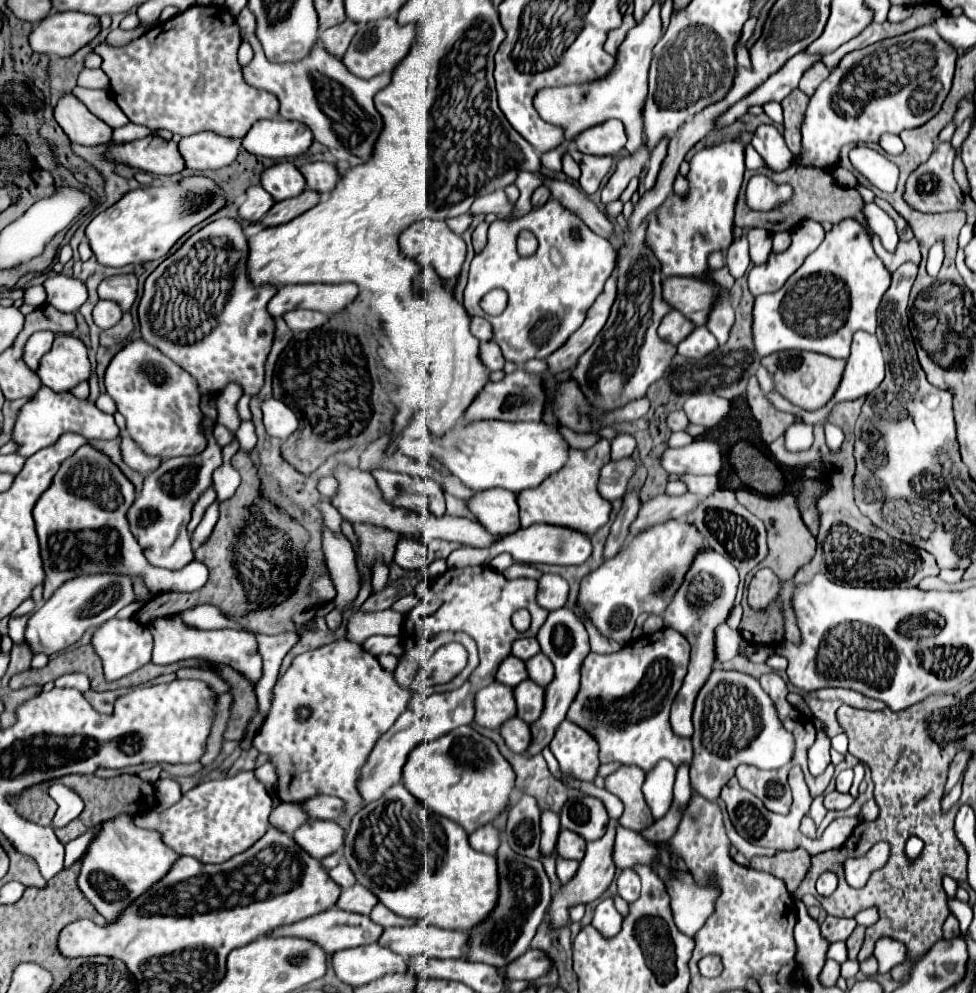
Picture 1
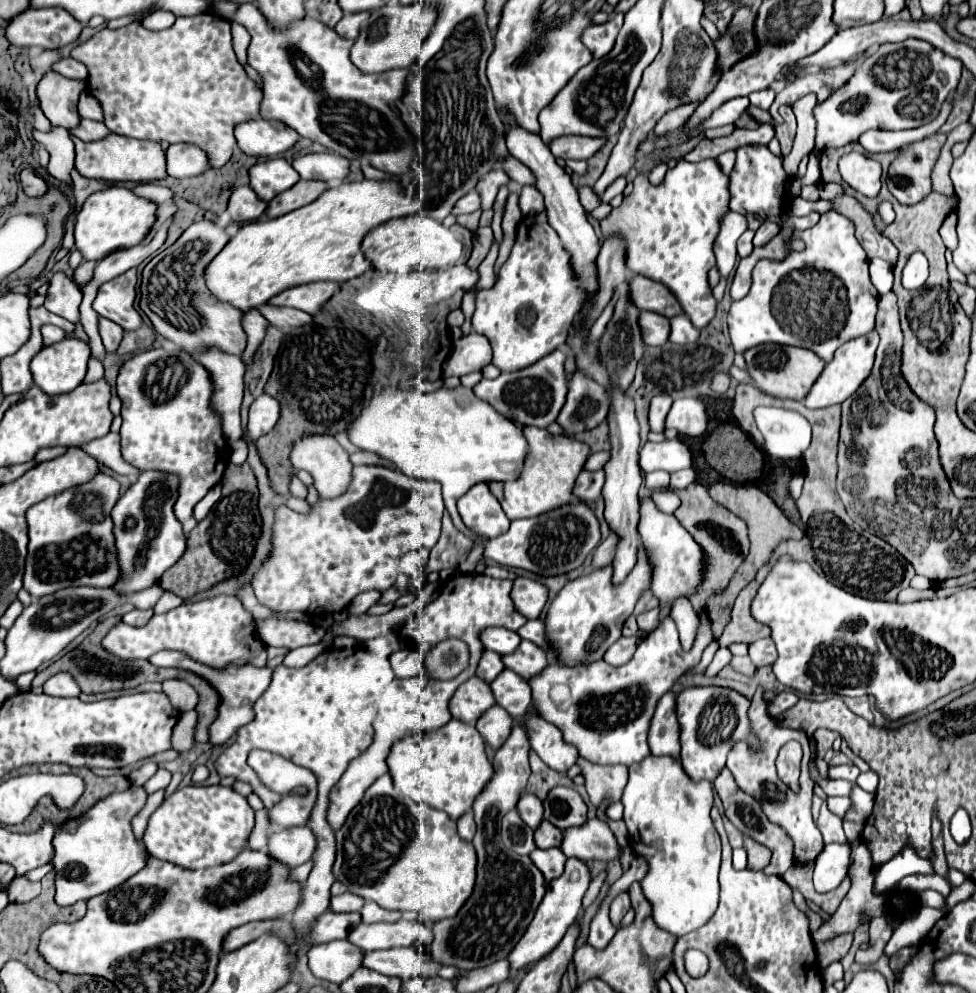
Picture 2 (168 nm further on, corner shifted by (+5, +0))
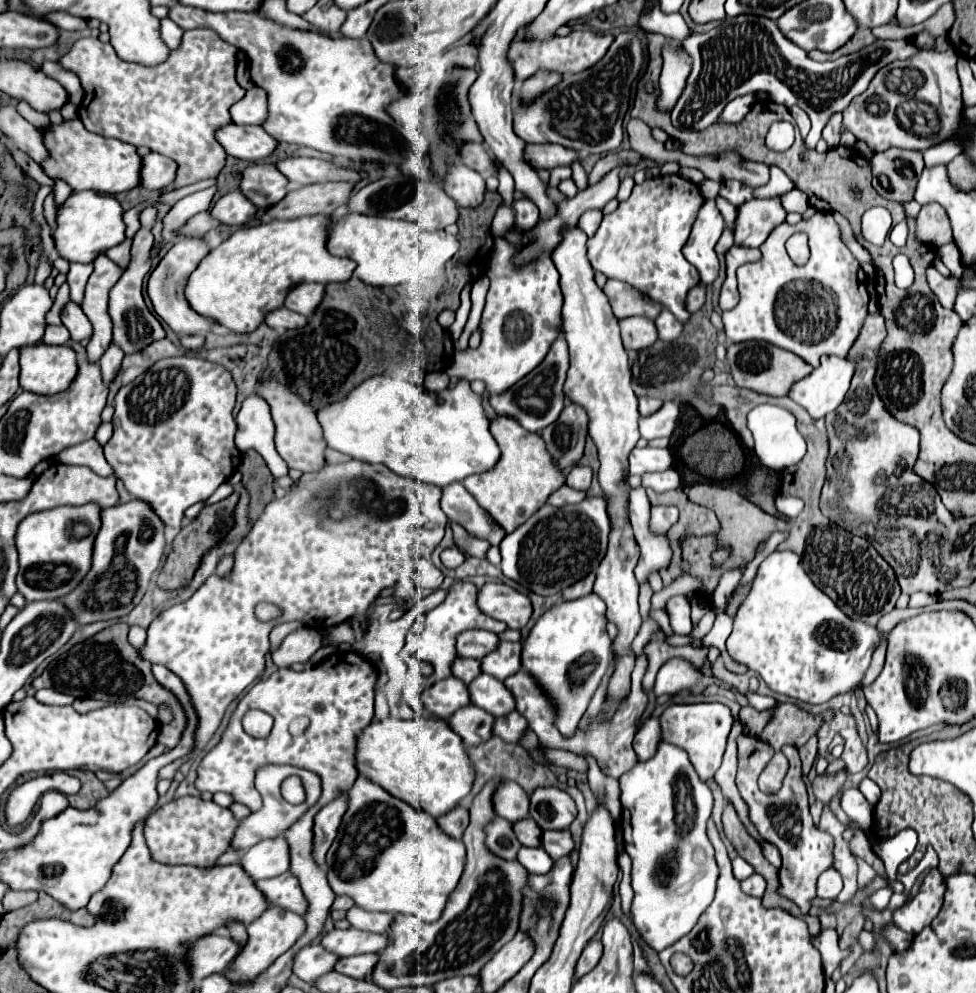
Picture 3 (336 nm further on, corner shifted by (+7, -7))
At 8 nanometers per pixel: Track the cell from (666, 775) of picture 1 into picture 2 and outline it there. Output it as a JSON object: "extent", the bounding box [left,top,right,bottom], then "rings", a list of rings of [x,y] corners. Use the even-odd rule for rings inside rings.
{"extent":[622,757,720,937],"rings":[[[646,757],[642,763],[636,763],[630,767],[630,779],[628,779],[628,785],[624,789],[624,797],[622,797],[622,805],[624,805],[624,821],[628,825],[628,831],[630,831],[630,845],[634,849],[634,853],[646,857],[648,861],[648,875],[640,881],[642,885],[642,891],[646,895],[646,899],[652,903],[652,917],[656,921],[658,927],[670,931],[672,935],[676,937],[682,937],[686,933],[692,933],[696,929],[700,929],[704,923],[708,923],[708,919],[712,919],[712,915],[716,913],[716,907],[718,907],[718,869],[720,869],[720,837],[712,825],[712,819],[710,819],[710,809],[712,809],[712,783],[708,781],[698,781],[694,783],[682,769],[680,761],[672,759],[672,757]]]}

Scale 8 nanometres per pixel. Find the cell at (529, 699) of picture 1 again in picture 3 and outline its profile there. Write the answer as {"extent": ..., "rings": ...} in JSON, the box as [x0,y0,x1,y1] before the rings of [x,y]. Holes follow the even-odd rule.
{"extent":[470,674,514,716],"rings":[[[480,674],[470,682],[470,704],[490,712],[492,716],[504,716],[510,710],[514,710],[514,698],[506,690],[504,682],[498,682],[498,678],[490,678],[488,674]]]}

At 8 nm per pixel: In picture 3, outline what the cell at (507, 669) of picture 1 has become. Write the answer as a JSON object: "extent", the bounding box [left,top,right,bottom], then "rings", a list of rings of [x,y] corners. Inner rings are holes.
{"extent":[452,658,480,684],"rings":[[[454,658],[454,662],[452,662],[452,676],[462,680],[464,684],[470,684],[478,674],[480,674],[480,660]]]}

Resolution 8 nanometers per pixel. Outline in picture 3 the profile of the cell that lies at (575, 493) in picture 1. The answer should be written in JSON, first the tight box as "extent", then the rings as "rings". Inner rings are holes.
{"extent":[464,416,566,534],"rings":[[[506,416],[490,420],[490,432],[494,440],[498,440],[500,460],[494,464],[494,470],[488,470],[486,474],[470,474],[470,478],[464,478],[464,488],[484,510],[490,512],[504,532],[510,534],[524,524],[548,500],[548,496],[564,484],[566,478],[554,466],[540,434],[524,430],[518,422]]]}

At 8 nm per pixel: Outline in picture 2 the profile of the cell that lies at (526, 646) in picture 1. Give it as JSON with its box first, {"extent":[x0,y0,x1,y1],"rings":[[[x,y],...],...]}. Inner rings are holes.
{"extent":[480,627,520,655],"rings":[[[490,627],[490,629],[484,629],[482,635],[480,635],[482,643],[486,649],[490,651],[496,651],[500,655],[508,655],[512,651],[516,651],[516,647],[520,645],[520,635],[514,633],[514,631],[508,631],[508,629],[500,629],[500,627]]]}

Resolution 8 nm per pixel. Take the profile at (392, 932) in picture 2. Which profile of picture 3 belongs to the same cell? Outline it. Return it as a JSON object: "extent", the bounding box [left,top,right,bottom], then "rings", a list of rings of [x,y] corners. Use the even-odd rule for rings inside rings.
{"extent":[320,928,388,956],"rings":[[[356,928],[348,930],[330,930],[322,936],[320,944],[326,950],[332,950],[332,954],[338,956],[356,956],[356,954],[366,954],[366,952],[380,952],[388,944],[386,934],[372,934],[372,932],[360,932]]]}

